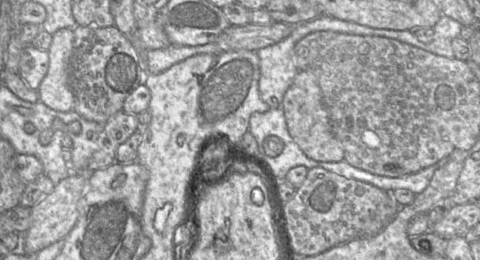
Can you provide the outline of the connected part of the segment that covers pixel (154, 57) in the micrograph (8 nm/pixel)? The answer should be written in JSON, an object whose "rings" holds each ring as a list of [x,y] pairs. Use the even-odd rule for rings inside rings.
{"rings":[[[216,42],[196,46],[178,46],[171,44],[166,48],[148,50],[148,72],[151,74],[159,74],[172,65],[194,55],[218,53],[220,51],[222,51],[222,49]]]}

